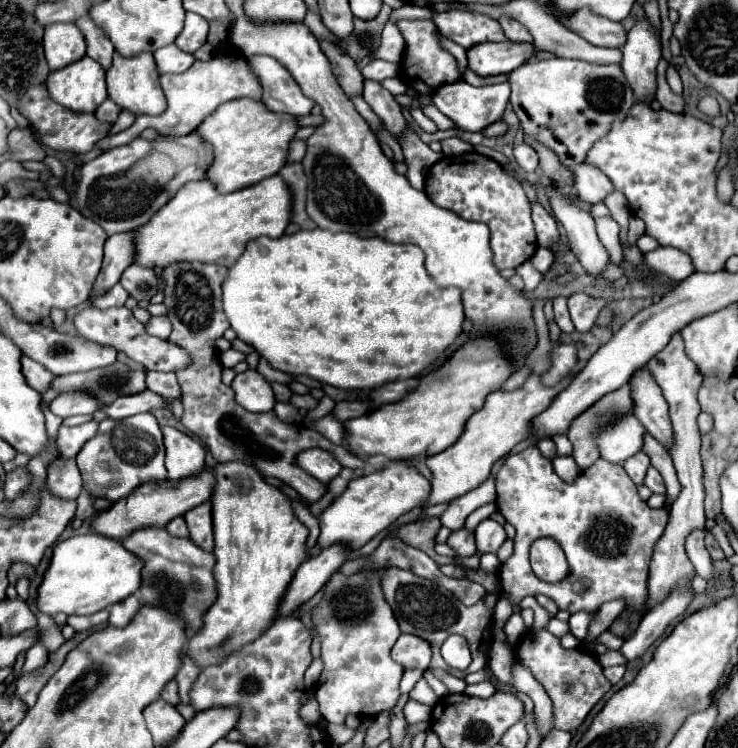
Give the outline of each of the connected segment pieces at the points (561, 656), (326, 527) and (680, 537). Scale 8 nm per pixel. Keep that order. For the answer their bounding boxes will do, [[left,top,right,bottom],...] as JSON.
[[515,596,611,732],[319,460,431,550],[643,334,705,612]]

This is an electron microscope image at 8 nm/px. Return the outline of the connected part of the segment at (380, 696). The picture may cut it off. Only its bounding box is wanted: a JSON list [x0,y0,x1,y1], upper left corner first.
[311,572,403,724]

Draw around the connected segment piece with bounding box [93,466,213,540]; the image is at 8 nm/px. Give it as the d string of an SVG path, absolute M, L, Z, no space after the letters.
M205 466L205 474L201 478L185 478L185 482L145 482L137 486L127 498L121 498L115 502L109 510L101 512L93 520L93 530L97 534L123 540L127 534L137 530L137 526L165 526L169 520L183 516L187 510L207 502L213 494L213 472L209 466Z

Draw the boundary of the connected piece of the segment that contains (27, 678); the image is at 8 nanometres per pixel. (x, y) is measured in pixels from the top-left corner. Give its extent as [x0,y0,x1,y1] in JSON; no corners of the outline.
[15,640,77,708]

